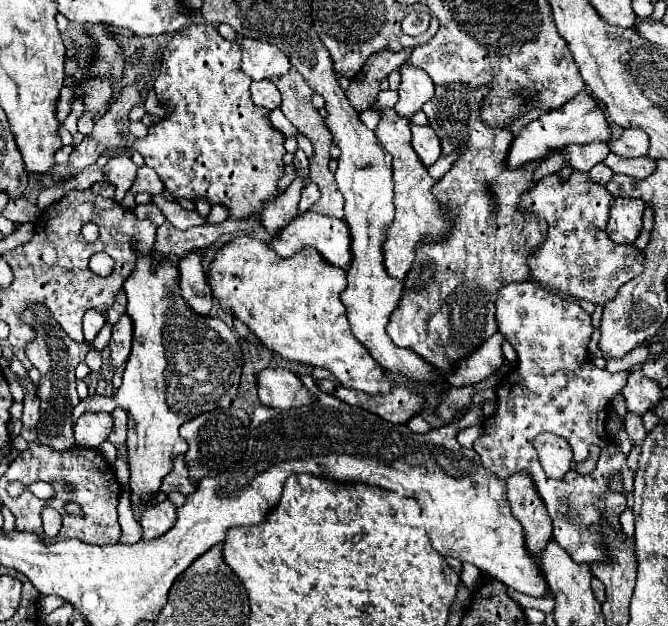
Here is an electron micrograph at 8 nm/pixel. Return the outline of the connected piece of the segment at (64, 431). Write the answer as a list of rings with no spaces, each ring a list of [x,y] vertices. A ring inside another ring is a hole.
[[[29,305],[21,313],[21,319],[27,325],[33,325],[35,339],[25,345],[25,355],[27,359],[39,369],[41,373],[41,385],[37,389],[37,395],[41,397],[41,421],[37,427],[39,441],[49,445],[51,449],[73,449],[77,443],[73,441],[73,423],[71,423],[71,409],[79,403],[77,391],[75,391],[75,367],[85,359],[89,345],[87,343],[77,343],[73,341],[53,317],[49,317],[49,309],[43,305]]]

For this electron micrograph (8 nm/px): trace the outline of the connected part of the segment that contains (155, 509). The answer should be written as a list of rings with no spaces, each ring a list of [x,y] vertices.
[[[163,501],[163,503],[155,503],[155,505],[147,505],[143,507],[141,513],[141,527],[143,527],[143,541],[161,537],[163,533],[167,533],[177,519],[177,511],[175,505],[171,501]]]

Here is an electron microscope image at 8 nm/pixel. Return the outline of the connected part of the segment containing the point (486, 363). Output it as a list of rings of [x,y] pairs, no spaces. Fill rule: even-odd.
[[[497,331],[493,337],[489,337],[479,349],[477,353],[473,353],[469,359],[461,361],[461,365],[455,367],[455,371],[451,375],[447,375],[447,381],[455,387],[461,385],[473,385],[481,379],[487,379],[489,375],[493,375],[501,363],[505,361],[503,357],[503,345],[505,337]]]

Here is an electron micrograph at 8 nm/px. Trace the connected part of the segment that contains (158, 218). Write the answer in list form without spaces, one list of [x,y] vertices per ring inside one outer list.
[[[149,203],[149,205],[135,205],[133,213],[135,213],[137,217],[141,217],[141,219],[149,219],[149,221],[153,221],[153,225],[157,225],[157,227],[165,223],[163,213],[161,213],[153,203]]]

